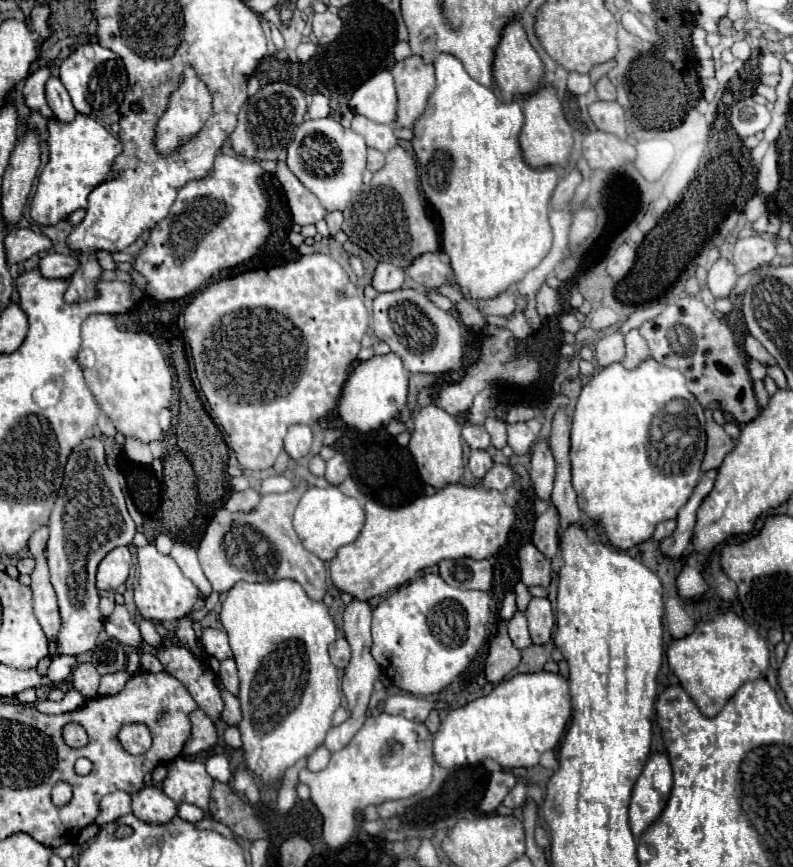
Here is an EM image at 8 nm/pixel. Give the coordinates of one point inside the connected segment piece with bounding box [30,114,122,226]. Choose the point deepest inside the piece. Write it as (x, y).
(81, 153)

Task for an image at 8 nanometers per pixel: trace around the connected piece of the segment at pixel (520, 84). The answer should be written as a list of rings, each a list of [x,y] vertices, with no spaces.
[[[520,18],[510,20],[502,30],[500,42],[494,50],[492,74],[494,74],[494,84],[500,90],[504,100],[512,100],[516,96],[526,96],[544,84],[544,64],[542,64],[538,52],[532,48]]]

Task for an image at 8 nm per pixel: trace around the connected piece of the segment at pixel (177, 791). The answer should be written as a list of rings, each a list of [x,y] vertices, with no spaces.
[[[178,756],[168,764],[168,776],[162,782],[162,790],[174,802],[190,802],[208,810],[208,798],[212,788],[212,776],[206,772],[204,762],[184,760]]]

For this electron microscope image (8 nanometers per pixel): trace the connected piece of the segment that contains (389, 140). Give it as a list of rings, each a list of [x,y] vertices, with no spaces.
[[[354,116],[352,130],[358,132],[360,136],[364,136],[366,146],[376,148],[380,152],[388,152],[398,144],[398,138],[394,136],[394,128],[392,126],[372,122],[372,120],[364,118],[364,116]]]

